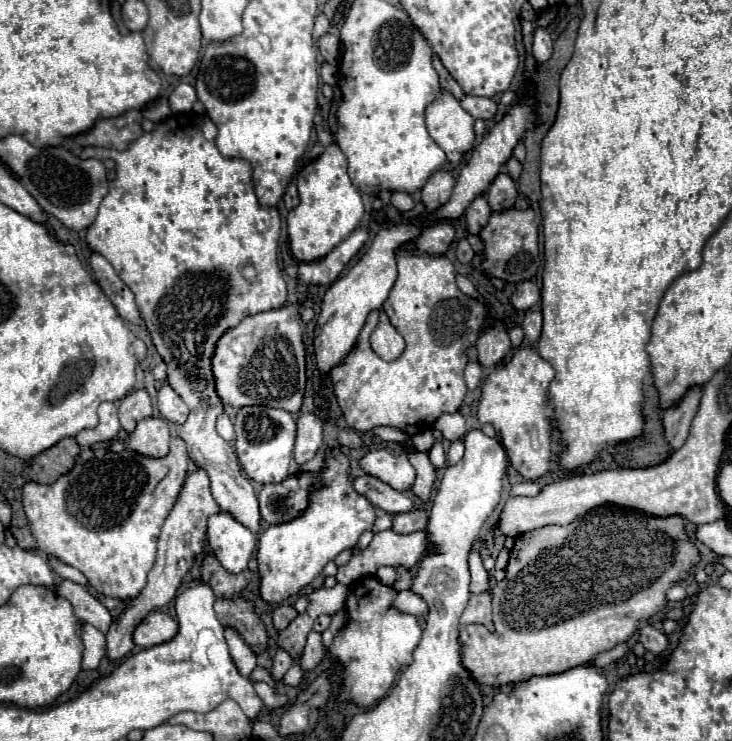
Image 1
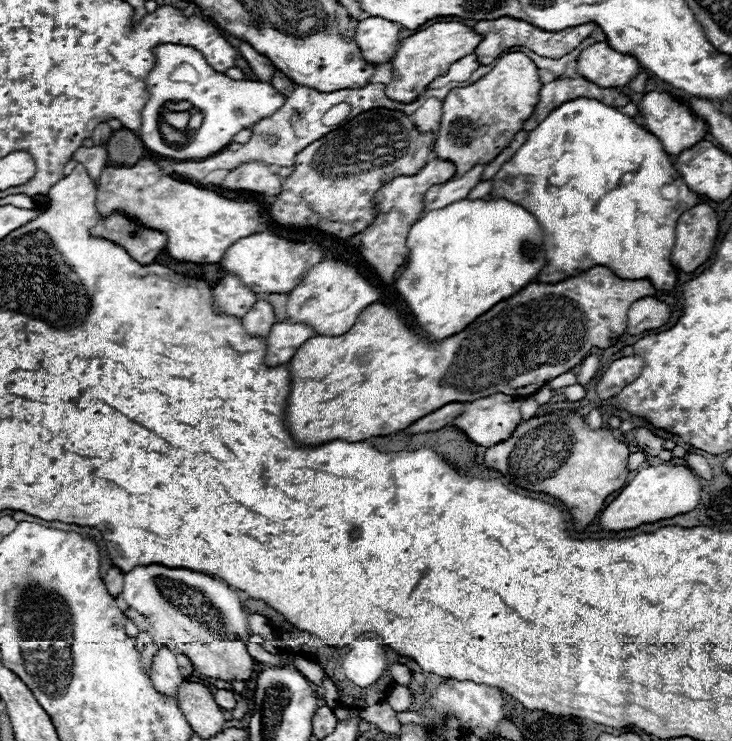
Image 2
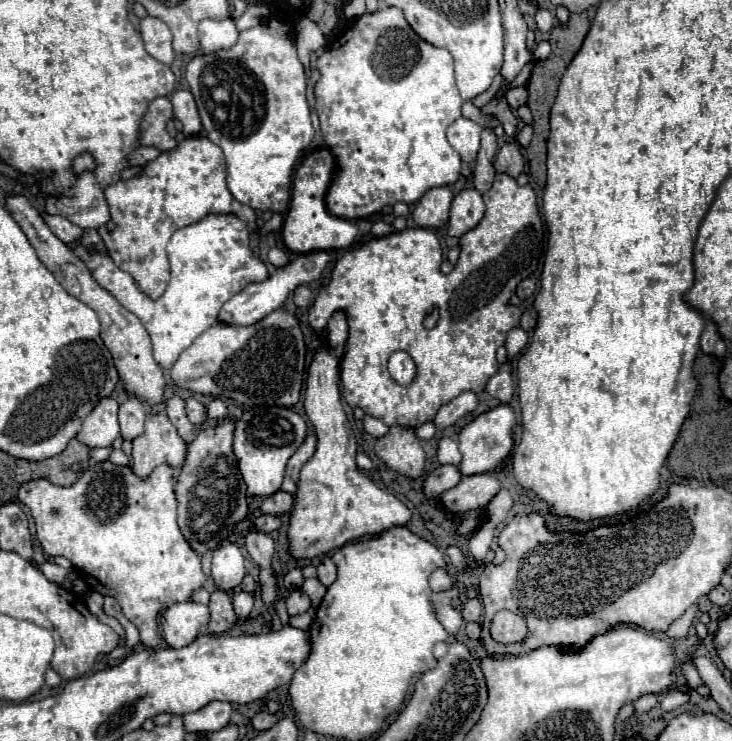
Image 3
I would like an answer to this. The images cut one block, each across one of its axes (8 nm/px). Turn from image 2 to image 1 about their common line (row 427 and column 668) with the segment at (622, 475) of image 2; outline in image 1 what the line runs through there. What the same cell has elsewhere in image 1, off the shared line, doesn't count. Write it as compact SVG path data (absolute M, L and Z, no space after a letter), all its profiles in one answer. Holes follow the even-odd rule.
M602 506L596 508L580 518L576 518L568 526L544 526L532 532L526 532L524 536L518 536L514 542L514 548L510 552L510 562L506 568L506 578L502 582L496 582L492 586L492 614L494 614L494 630L488 630L482 624L470 624L460 630L460 646L462 646L462 666L470 672L470 676L480 684L480 686L506 686L506 684L516 684L522 680L528 680L532 676L552 676L566 672L570 668L582 666L590 662L596 654L608 652L614 646L626 642L636 630L638 622L654 616L656 612L664 610L666 606L666 590L672 588L678 580L682 580L700 560L696 546L688 540L684 532L684 518L680 516L670 516L670 518L654 518L646 516L642 512L634 510L622 510L616 506Z

